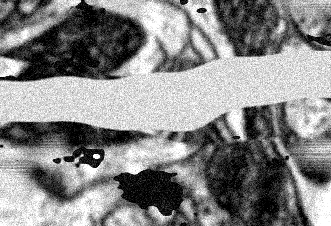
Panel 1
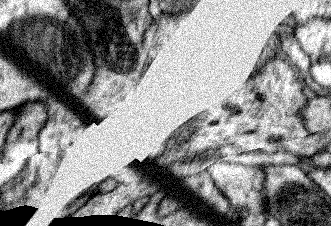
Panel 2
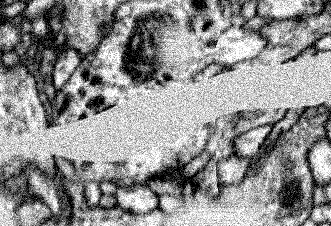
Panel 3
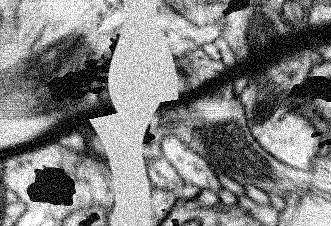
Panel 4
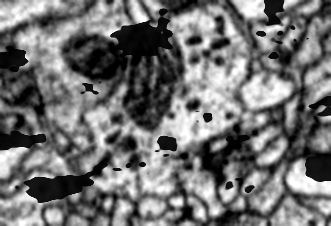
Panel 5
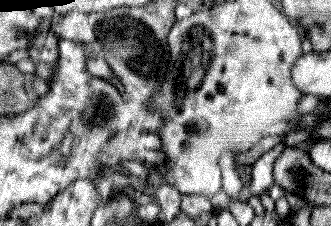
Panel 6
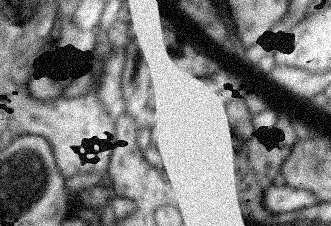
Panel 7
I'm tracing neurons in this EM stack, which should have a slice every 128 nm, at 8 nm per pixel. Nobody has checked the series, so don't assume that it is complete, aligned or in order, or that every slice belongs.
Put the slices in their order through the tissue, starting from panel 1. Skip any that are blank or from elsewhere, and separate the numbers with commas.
1, 4, 2, 6, 5, 3, 7

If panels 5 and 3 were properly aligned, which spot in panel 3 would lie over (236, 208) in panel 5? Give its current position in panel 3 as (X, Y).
(230, 196)

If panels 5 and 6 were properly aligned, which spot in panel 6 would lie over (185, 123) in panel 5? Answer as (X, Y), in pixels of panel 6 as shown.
(219, 107)

